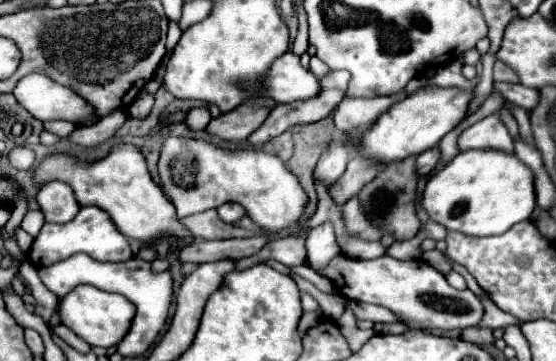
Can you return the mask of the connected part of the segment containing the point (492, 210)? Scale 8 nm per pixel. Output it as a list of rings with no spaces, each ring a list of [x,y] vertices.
[[[465,151],[429,179],[421,205],[431,221],[449,231],[471,237],[501,235],[515,223],[529,219],[535,207],[533,173],[515,155],[501,151]]]

